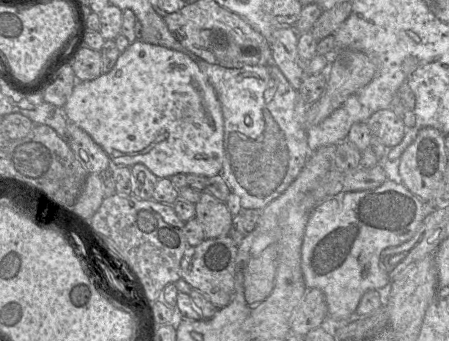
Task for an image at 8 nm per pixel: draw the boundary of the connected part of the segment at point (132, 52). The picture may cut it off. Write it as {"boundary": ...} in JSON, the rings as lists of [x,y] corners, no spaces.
{"boundary":[[[136,40],[125,51],[121,52],[111,71],[101,74],[94,80],[78,81],[63,108],[69,121],[88,133],[102,147],[109,156],[112,166],[142,164],[158,178],[169,178],[179,173],[211,177],[220,174],[222,171],[224,158],[224,118],[221,103],[213,86],[197,65],[196,60],[188,53]]]}

